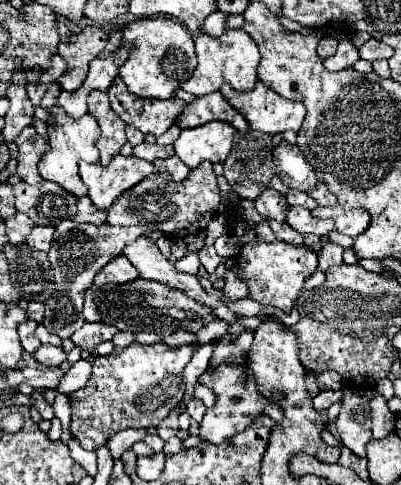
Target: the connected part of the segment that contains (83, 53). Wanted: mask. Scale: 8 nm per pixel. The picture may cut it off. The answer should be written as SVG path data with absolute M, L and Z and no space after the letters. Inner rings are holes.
M86 26L76 34L70 34L68 42L58 44L58 54L66 60L66 72L60 76L64 90L76 90L88 72L88 64L96 58L108 42L108 34L98 26Z

